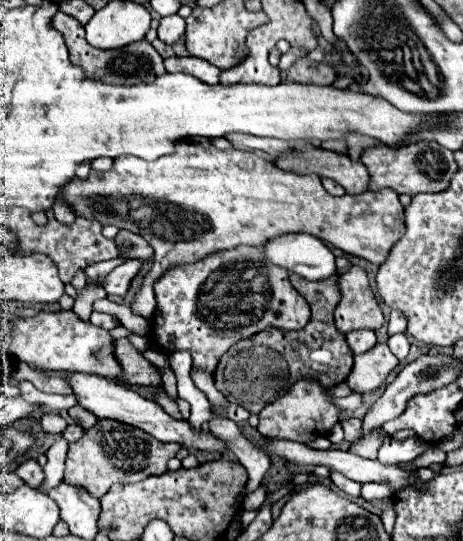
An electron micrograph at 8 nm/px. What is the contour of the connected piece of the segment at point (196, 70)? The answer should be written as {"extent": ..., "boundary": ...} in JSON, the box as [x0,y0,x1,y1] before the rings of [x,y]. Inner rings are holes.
{"extent":[165,56,219,84],"boundary":[[[193,56],[167,58],[165,60],[165,70],[167,72],[191,74],[205,84],[219,84],[219,70],[213,64],[209,64],[207,60],[201,60],[201,58],[193,58]]]}

